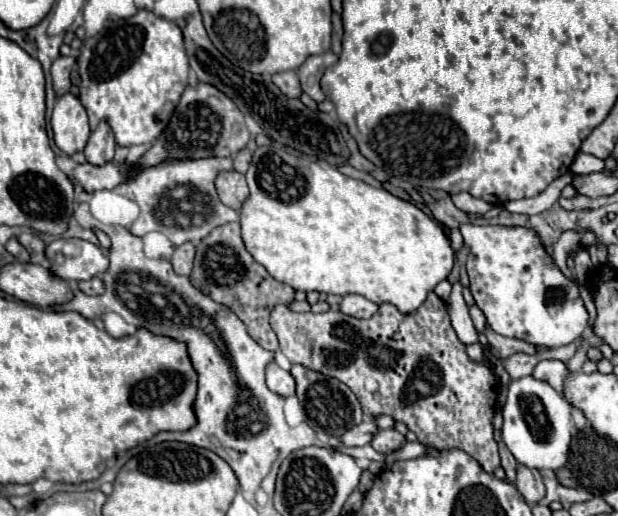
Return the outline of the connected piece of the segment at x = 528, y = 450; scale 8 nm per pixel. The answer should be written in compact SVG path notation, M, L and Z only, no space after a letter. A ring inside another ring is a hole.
M523 376L509 384L509 394L503 404L503 442L519 464L529 468L559 470L567 462L571 444L571 406L547 382L533 376Z

